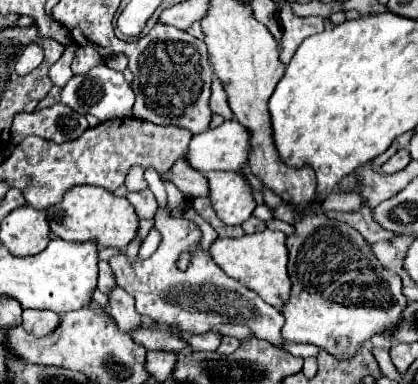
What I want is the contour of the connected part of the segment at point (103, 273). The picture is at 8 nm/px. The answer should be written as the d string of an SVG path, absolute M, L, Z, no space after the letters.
M100 261L98 263L99 267L99 275L98 275L98 284L97 288L102 292L108 292L108 287L112 286L111 291L115 288L115 281L113 279L113 275L110 275L112 272L110 270L110 265L107 261Z

